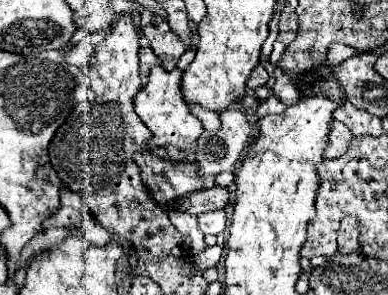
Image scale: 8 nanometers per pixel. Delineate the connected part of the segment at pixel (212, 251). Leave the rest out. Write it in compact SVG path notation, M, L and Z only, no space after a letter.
M207 246L200 255L196 255L196 257L194 257L194 261L196 261L200 267L208 269L208 267L216 267L216 265L218 265L220 255L222 255L221 246Z

